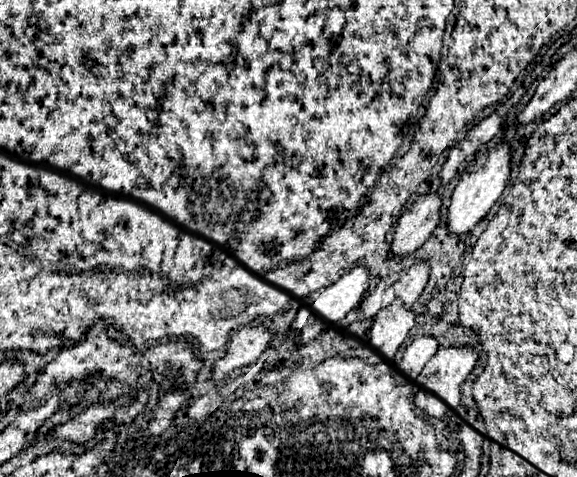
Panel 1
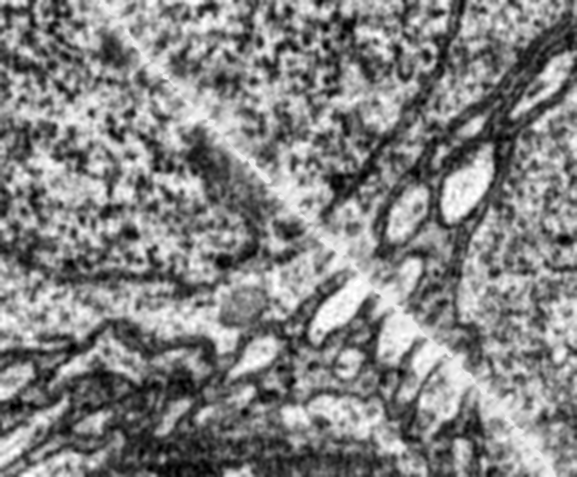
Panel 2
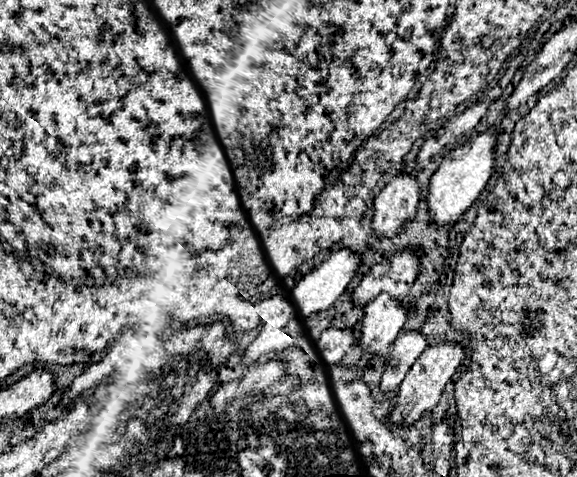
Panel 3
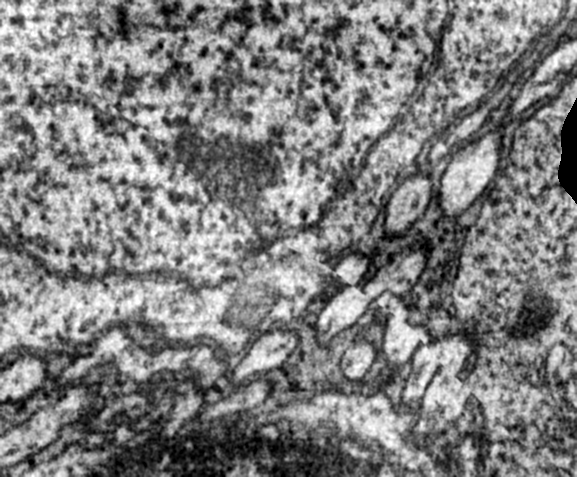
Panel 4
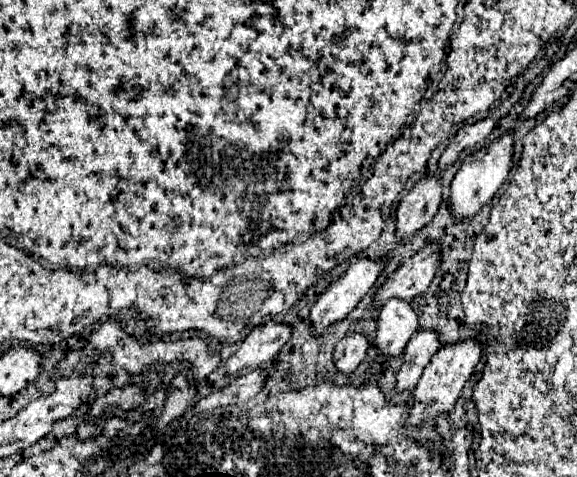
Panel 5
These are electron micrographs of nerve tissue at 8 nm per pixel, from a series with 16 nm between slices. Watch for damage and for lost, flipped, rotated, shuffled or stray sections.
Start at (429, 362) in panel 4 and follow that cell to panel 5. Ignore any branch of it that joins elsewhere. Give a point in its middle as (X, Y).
(418, 354)

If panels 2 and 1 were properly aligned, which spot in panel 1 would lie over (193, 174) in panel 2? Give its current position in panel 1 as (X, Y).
(174, 192)

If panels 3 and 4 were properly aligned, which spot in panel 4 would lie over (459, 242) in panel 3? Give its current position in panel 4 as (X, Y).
(463, 235)

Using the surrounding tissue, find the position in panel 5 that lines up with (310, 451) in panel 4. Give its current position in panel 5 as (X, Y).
(301, 444)

